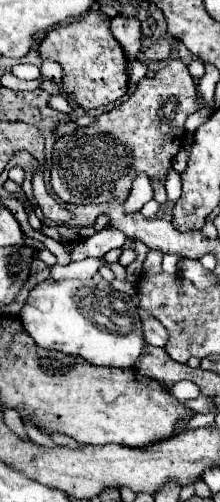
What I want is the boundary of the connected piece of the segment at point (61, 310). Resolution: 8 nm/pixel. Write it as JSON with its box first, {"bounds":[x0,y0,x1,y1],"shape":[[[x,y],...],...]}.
{"bounds":[18,278,146,368],"shape":[[[102,278],[40,282],[30,290],[18,318],[36,346],[80,356],[94,366],[134,368],[146,344],[136,304],[128,294],[114,290]]]}

